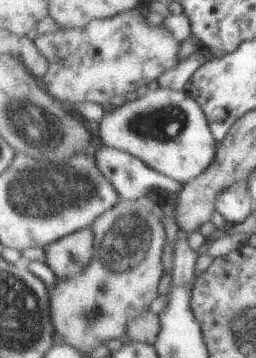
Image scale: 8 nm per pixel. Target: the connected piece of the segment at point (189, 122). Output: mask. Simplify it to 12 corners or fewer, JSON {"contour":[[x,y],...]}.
{"contour":[[151,86],[106,107],[105,147],[183,184],[215,160],[207,113]]}

